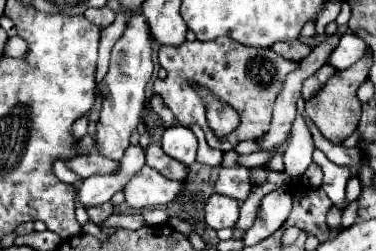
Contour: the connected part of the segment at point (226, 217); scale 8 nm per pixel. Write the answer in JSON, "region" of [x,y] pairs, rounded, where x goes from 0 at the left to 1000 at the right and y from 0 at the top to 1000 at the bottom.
{"region":[[[566,769],[545,817],[545,880],[566,912],[625,904],[636,873],[636,809],[614,785]]]}

